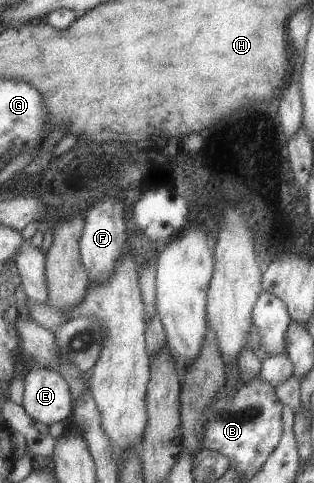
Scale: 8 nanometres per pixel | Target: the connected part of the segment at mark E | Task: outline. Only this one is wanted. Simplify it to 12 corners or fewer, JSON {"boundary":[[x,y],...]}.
{"boundary":[[31,369],[20,405],[49,426],[71,415],[69,387],[55,370]]}

